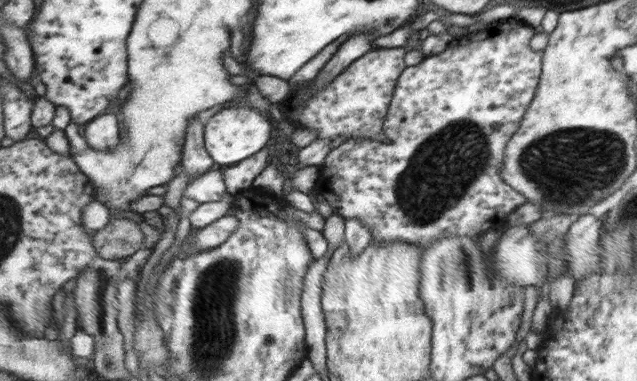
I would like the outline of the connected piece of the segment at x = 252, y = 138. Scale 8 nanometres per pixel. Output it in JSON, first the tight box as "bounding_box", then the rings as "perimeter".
{"bounding_box":[204,107,271,166],"perimeter":[[[246,107],[223,108],[204,125],[204,146],[219,165],[233,166],[259,153],[271,137],[269,121],[253,109]]]}

